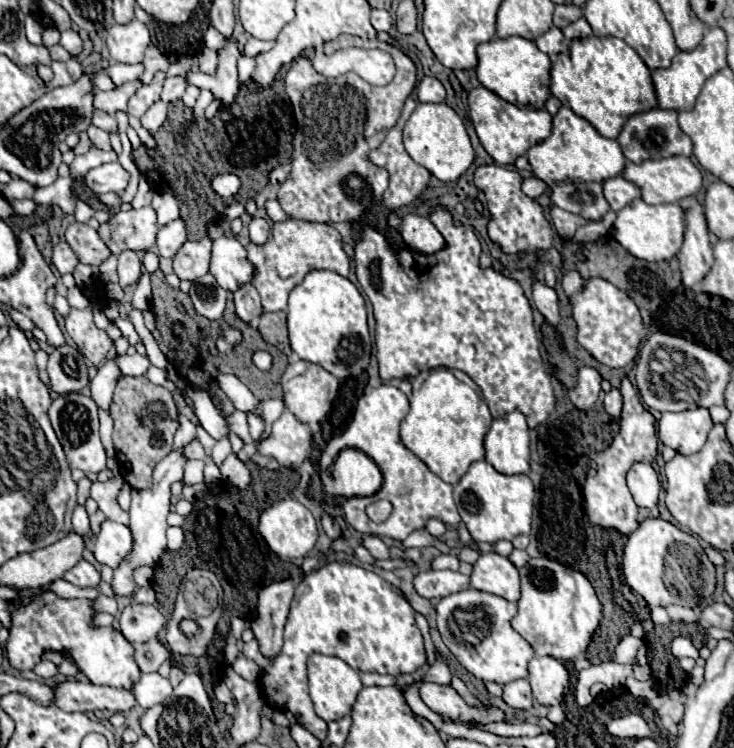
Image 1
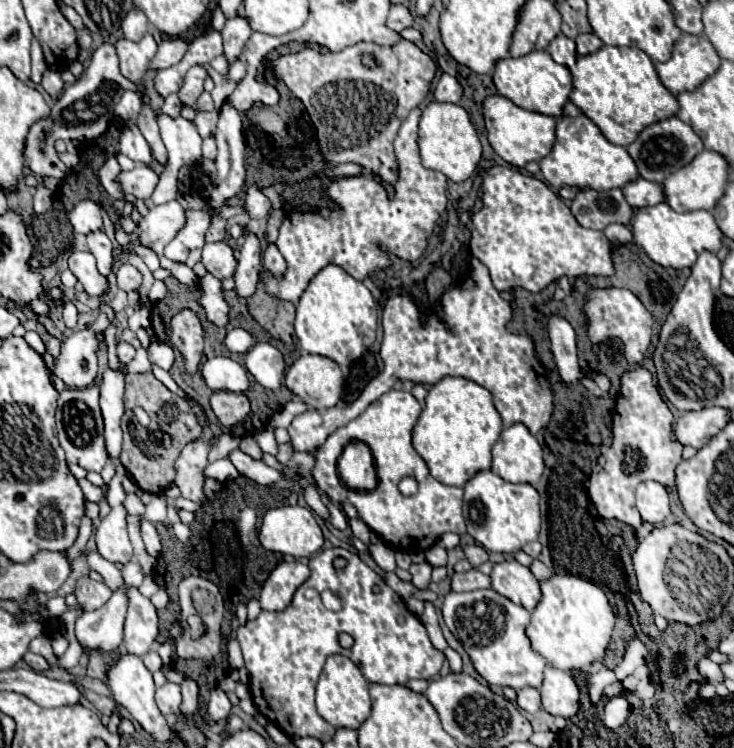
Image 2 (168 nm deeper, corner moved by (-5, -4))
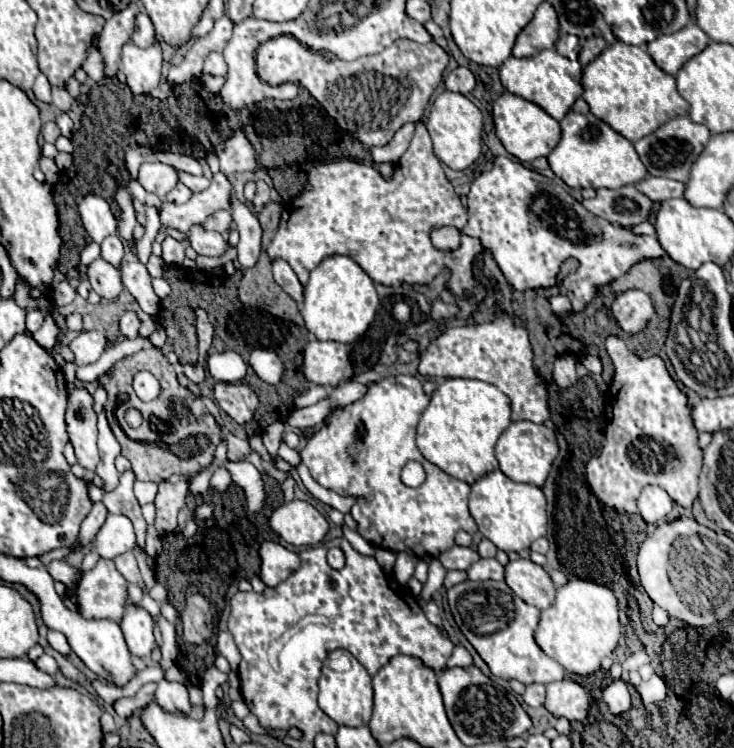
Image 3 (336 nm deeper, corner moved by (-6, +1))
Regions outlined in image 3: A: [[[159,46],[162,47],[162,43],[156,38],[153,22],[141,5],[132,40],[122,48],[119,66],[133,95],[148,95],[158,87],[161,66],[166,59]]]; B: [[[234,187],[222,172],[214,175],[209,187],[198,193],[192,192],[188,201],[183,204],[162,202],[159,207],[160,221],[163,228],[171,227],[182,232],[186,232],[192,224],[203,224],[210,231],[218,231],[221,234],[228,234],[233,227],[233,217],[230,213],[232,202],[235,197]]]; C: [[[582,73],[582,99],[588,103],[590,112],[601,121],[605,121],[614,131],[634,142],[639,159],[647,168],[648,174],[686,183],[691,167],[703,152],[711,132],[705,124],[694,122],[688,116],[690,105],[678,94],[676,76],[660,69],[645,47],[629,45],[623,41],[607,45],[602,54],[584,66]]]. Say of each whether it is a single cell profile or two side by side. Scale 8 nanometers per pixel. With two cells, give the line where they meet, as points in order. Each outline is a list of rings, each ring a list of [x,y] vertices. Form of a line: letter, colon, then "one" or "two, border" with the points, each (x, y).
A: two, border (157, 39), (153, 44), (146, 47), (137, 46), (131, 42)
B: two, border (229, 210), (217, 210), (203, 223)
C: two, border (687, 116), (671, 118), (653, 132), (634, 142)

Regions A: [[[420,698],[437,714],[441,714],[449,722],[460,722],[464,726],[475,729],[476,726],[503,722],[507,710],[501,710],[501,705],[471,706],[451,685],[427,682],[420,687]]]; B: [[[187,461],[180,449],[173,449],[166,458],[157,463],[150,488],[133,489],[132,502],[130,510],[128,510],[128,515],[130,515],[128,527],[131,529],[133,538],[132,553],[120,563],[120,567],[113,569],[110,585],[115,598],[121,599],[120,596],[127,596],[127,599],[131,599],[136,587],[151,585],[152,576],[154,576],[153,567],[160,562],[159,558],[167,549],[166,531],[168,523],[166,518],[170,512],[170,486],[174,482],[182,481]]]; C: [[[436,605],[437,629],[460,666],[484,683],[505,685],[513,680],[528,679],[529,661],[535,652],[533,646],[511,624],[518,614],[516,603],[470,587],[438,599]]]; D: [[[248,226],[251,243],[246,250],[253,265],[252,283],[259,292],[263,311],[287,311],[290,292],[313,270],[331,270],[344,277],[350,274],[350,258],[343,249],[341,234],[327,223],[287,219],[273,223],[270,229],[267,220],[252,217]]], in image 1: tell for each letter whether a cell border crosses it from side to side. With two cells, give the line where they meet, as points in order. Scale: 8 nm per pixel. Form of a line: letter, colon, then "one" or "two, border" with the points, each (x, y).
A: one
B: two, border (152, 568), (150, 566), (139, 566), (134, 570), (133, 579), (137, 586)
C: one
D: two, border (270, 229), (269, 236), (263, 244), (251, 243)

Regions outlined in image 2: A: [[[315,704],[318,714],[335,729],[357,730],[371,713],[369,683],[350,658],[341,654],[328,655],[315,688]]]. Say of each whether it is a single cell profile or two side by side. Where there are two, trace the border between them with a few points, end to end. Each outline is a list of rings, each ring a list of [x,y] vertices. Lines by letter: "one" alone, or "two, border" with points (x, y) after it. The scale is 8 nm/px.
A: one

